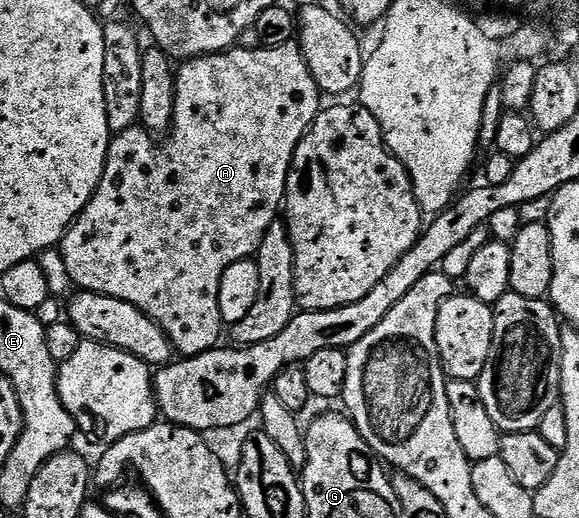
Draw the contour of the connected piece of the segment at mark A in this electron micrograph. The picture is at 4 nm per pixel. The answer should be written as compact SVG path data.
M292 42L285 46L265 48L243 48L236 46L226 52L218 52L212 56L198 56L195 60L184 60L178 65L175 74L175 113L169 135L160 142L142 126L134 126L124 132L112 135L111 145L105 158L105 170L101 174L101 182L97 190L89 198L85 210L67 227L61 243L59 253L65 258L65 270L69 270L72 285L78 286L85 292L109 294L113 298L121 298L137 310L141 310L169 338L172 349L180 357L186 358L207 352L220 343L219 335L224 335L225 325L221 318L219 305L219 291L221 290L221 274L233 266L233 262L254 257L261 246L261 238L265 238L265 230L276 223L278 214L285 204L287 194L287 175L295 157L295 151L303 135L311 128L311 123L321 111L321 93L315 84L313 74L309 74L309 66L303 57L303 51L298 43Z

